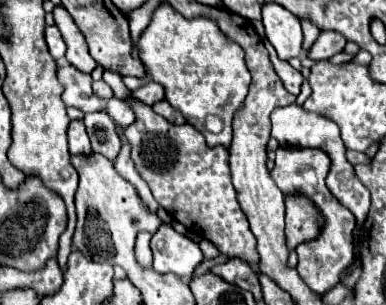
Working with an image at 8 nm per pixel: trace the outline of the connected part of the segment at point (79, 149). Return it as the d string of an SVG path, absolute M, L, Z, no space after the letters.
M82 119L70 121L68 125L68 143L70 143L70 153L90 153L90 139L86 135L86 127Z

